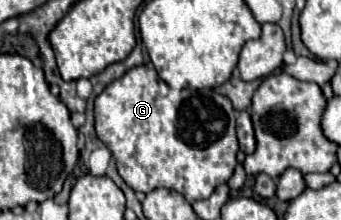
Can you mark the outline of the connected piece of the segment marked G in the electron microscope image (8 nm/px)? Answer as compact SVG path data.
M140 65L140 67L134 67L130 69L122 79L110 83L98 97L96 97L96 103L94 103L94 117L96 117L96 135L98 139L112 151L114 159L116 159L116 167L118 167L118 173L120 177L126 181L128 187L132 187L134 191L144 191L144 193L150 193L158 187L166 187L166 189L172 189L172 191L178 191L180 195L186 197L188 203L194 203L194 201L200 201L200 199L206 199L210 197L210 193L222 185L222 183L228 183L228 179L232 177L234 173L234 167L236 167L236 153L238 153L238 139L236 139L236 129L234 129L234 119L236 119L236 111L230 103L228 97L224 95L218 95L216 91L212 89L200 89L200 91L194 91L194 89L186 89L186 91L172 91L156 73L156 69L150 69L146 65Z

